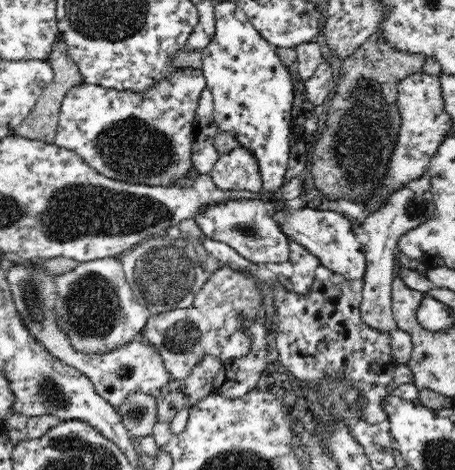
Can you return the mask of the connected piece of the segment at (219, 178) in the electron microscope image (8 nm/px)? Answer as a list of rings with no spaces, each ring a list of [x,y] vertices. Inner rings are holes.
[[[242,145],[219,155],[209,175],[222,190],[263,191],[258,159]]]

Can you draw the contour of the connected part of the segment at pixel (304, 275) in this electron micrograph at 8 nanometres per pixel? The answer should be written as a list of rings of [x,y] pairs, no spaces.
[[[290,241],[289,261],[293,266],[293,275],[287,282],[290,289],[296,294],[305,294],[308,297],[312,282],[316,278],[314,272],[321,265],[319,258],[310,254],[301,244]]]

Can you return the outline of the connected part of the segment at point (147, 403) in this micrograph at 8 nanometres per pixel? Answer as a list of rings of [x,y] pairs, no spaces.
[[[132,393],[116,411],[132,438],[153,434],[152,427],[157,421],[156,399],[153,396]]]

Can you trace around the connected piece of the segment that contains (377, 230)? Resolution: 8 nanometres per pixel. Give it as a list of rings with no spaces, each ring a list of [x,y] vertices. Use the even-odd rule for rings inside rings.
[[[427,175],[419,176],[405,187],[394,191],[386,200],[385,205],[372,211],[362,224],[364,232],[368,234],[368,243],[365,247],[366,270],[363,276],[362,303],[360,313],[362,321],[379,332],[388,332],[391,335],[392,357],[395,363],[407,364],[411,360],[411,337],[398,329],[398,324],[392,313],[391,288],[393,282],[394,262],[398,256],[397,242],[400,236],[406,234],[412,227],[424,224],[435,212],[433,196],[431,195],[431,182]]]

